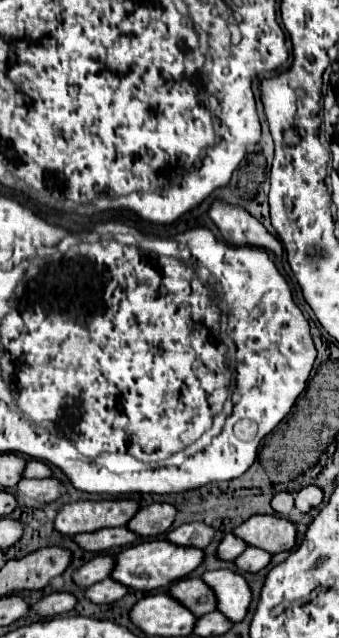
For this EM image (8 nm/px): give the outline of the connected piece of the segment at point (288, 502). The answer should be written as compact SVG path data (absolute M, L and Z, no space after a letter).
M278 492L272 498L272 508L278 514L288 514L290 510L294 510L294 494L292 492Z

